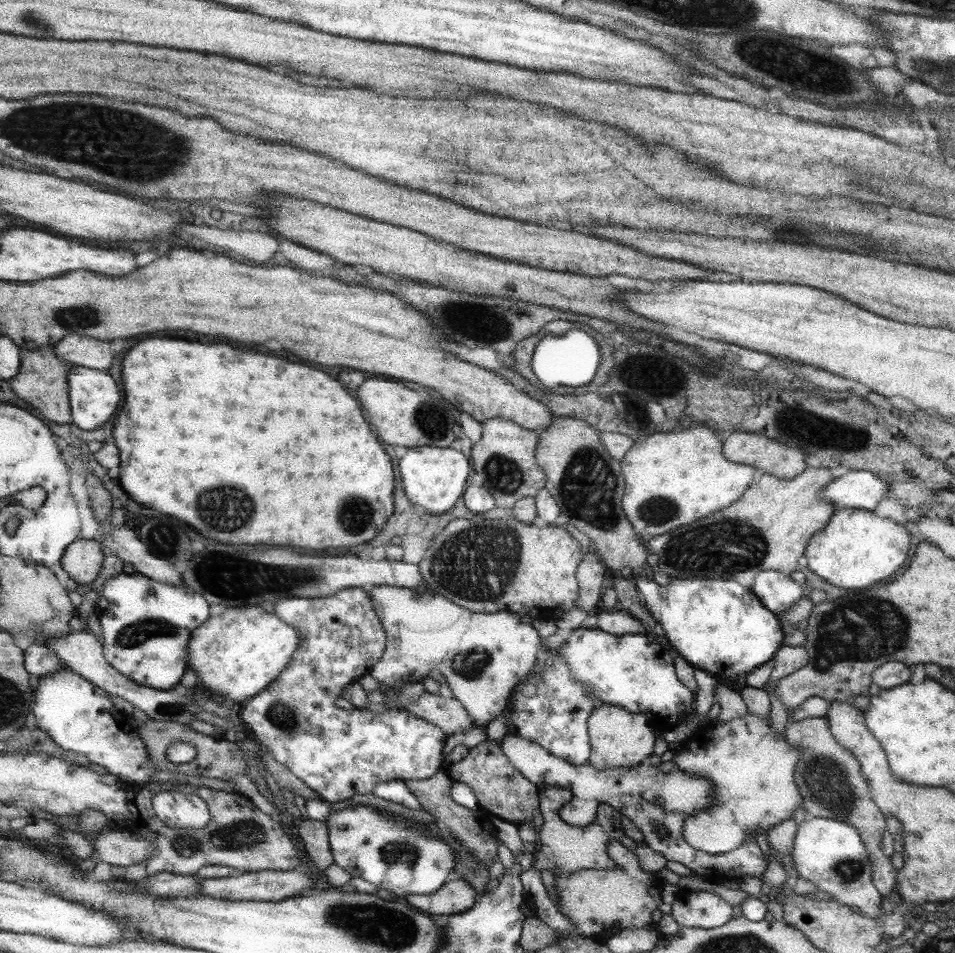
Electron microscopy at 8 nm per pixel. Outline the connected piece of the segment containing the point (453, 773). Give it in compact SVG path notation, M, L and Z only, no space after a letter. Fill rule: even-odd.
M486 739L476 747L468 749L468 754L459 762L445 766L446 773L453 781L464 783L474 791L481 810L496 815L515 824L530 822L540 808L539 787L529 781L508 760L499 742Z

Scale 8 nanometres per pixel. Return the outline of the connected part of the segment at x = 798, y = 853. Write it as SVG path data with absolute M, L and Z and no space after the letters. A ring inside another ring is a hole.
M807 816L796 827L792 863L798 869L799 878L809 879L822 892L831 895L832 900L849 908L857 906L862 915L878 919L883 894L872 884L872 864L864 841L856 827L844 821Z

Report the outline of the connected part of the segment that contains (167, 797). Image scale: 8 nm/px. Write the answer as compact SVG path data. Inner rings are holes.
M160 791L152 802L158 818L168 828L201 829L212 819L206 800L194 793Z

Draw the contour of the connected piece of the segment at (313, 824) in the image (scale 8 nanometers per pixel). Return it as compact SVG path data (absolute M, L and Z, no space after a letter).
M304 817L298 828L298 834L302 838L302 842L304 842L308 856L320 870L324 870L330 864L335 863L330 850L329 832L326 822L318 822L318 820Z

